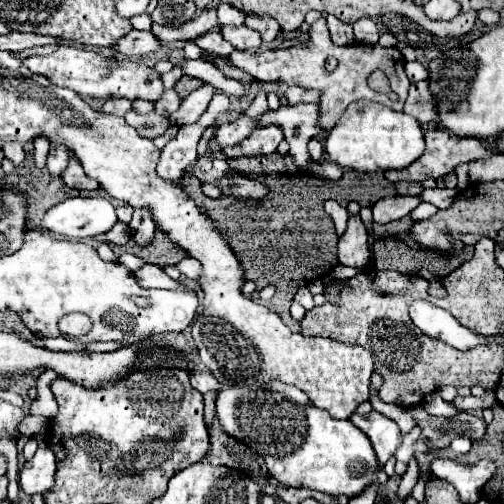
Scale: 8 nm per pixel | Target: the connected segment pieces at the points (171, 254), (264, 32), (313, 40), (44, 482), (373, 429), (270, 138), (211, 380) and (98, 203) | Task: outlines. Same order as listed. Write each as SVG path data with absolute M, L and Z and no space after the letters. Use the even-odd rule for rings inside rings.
M155 230L153 242L149 242L149 246L137 246L137 242L133 242L133 238L129 238L129 242L125 246L115 246L113 250L115 250L115 254L119 254L121 250L127 250L127 252L143 258L145 262L153 262L159 266L167 266L169 262L179 262L187 256L185 250L181 250L181 246L173 246L165 238L165 234L161 234L161 230Z
M247 14L245 16L245 26L251 26L253 30L257 30L265 44L269 44L277 36L277 32L279 32L279 24L277 24L275 18L259 16L259 14Z
M319 18L317 22L311 24L309 28L309 40L307 42L299 42L291 48L279 48L279 50L267 50L261 54L249 54L249 52L233 52L231 62L245 70L247 74L255 76L261 82L283 82L283 84L293 84L293 86L303 86L309 90L319 90L321 98L319 98L319 106L321 106L321 116L319 116L319 126L323 132L329 132L333 128L333 124L339 120L339 116L343 114L343 110L361 98L367 100L377 100L393 110L403 110L405 98L407 98L407 90L411 86L409 78L403 72L403 54L397 48L385 48L379 44L349 44L349 46L337 46L327 30L325 18ZM327 58L337 58L337 68L335 70L327 70ZM373 70L383 70L391 82L391 90L395 92L397 98L389 98L385 94L379 94L375 90L371 90L367 86L367 76Z
M41 444L35 452L35 456L25 462L19 474L19 486L29 496L43 494L53 486L53 476L57 470L57 460L53 450L49 450L47 444Z
M373 410L373 412L367 414L367 416L353 414L349 420L351 420L359 430L363 430L363 432L369 436L369 440L371 440L371 444L373 444L373 448L375 448L375 454L377 454L381 466L383 466L383 464L389 460L389 456L395 454L395 450L401 446L401 440L403 440L401 430L399 430L399 426L397 426L393 420L389 420L387 416L381 416L379 412Z
M261 128L255 130L249 138L241 140L237 146L225 146L219 152L225 158L241 158L241 156L263 156L263 154L271 154L277 150L279 142L283 140L283 134L279 128Z
M201 372L201 374L191 374L191 384L201 392L219 392L221 384L215 380L215 376L211 372Z
M67 198L49 208L41 220L41 228L65 238L91 238L113 228L117 222L115 206L107 198Z

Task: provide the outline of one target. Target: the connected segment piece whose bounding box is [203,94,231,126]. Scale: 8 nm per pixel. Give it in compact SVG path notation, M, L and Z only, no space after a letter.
M215 94L213 100L211 100L211 104L209 104L209 108L207 108L207 112L203 114L203 118L205 118L203 126L209 126L209 124L217 122L219 116L223 116L223 114L227 112L229 104L231 104L231 102L229 102L229 98L227 98L225 94Z

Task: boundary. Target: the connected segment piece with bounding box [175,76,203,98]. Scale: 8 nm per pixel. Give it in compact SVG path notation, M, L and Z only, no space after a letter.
M183 76L177 84L175 84L175 90L177 90L177 94L183 98L183 96L187 96L187 94L191 94L193 90L197 90L199 86L201 86L203 82L201 80L195 80L195 78L189 78L189 76Z

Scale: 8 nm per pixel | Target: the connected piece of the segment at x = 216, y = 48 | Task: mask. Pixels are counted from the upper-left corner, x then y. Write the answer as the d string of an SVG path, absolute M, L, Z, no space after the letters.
M211 30L199 38L195 38L195 44L207 52L213 52L213 54L221 54L221 56L229 56L235 48L221 36L219 30Z

